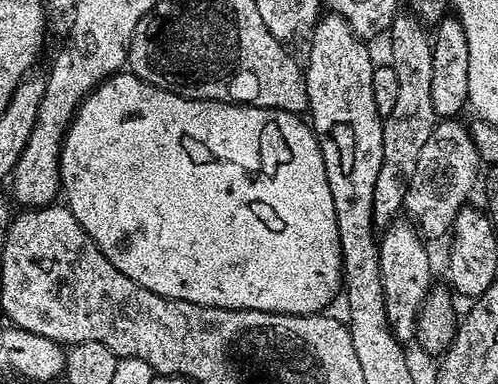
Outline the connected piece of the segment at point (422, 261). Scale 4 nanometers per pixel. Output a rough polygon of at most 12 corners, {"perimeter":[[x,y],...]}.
{"perimeter":[[410,222],[378,240],[387,323],[416,338],[431,287],[428,244]]}

